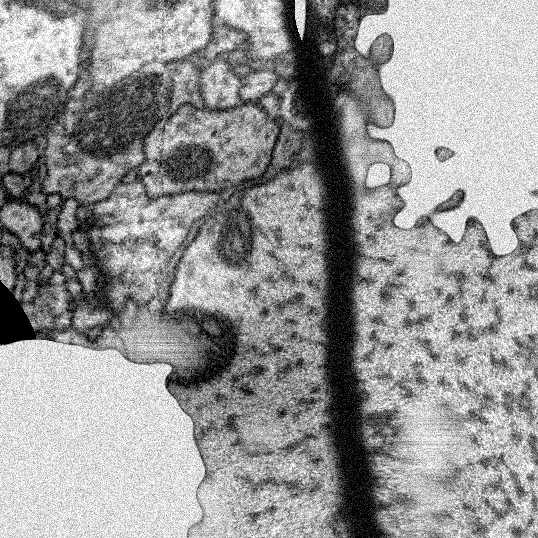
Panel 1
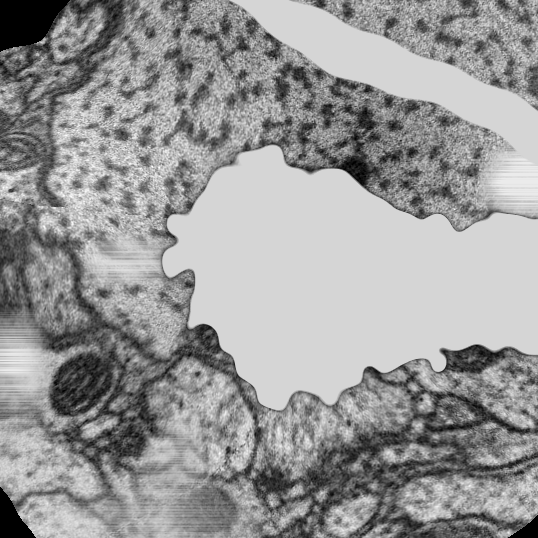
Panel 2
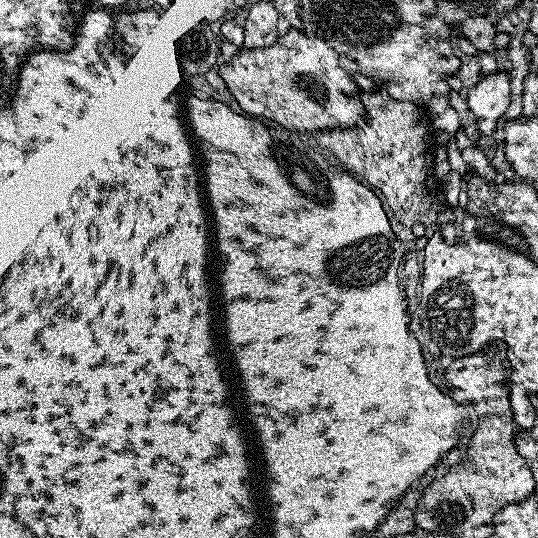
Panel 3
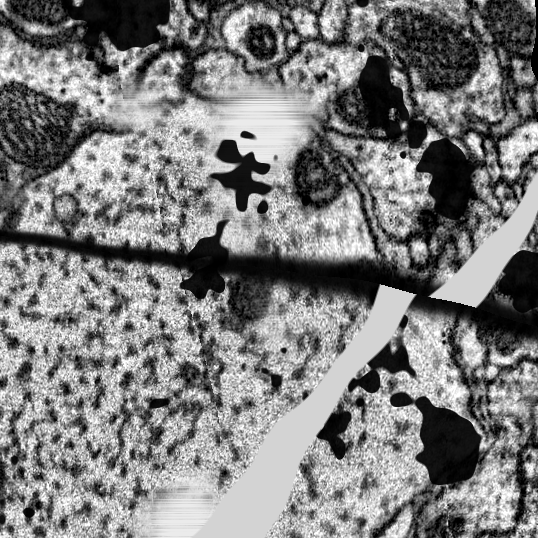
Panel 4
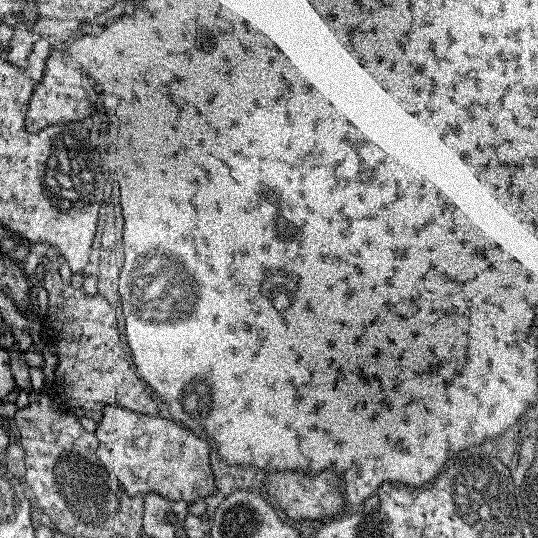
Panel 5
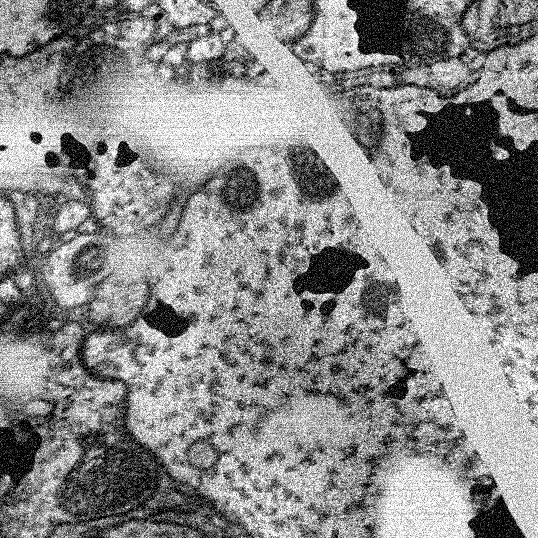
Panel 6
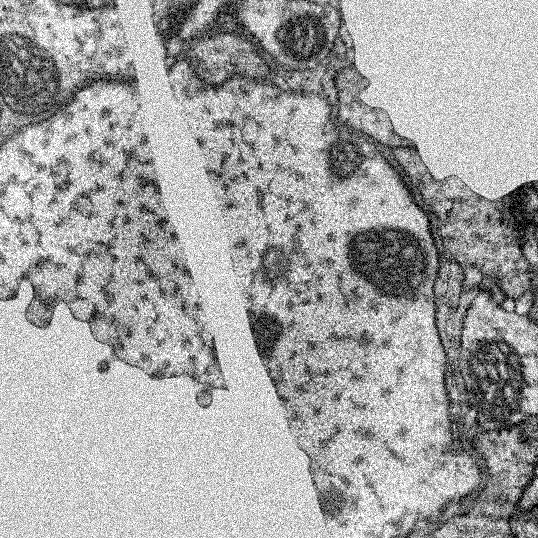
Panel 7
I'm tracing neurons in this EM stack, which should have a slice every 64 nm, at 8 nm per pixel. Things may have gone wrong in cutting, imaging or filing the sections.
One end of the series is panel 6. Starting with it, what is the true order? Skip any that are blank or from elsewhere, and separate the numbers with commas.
6, 4, 1, 3, 5, 7, 2

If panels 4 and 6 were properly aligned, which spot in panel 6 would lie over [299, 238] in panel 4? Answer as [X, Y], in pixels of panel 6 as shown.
[275, 217]

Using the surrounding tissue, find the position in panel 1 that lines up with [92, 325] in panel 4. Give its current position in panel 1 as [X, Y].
[495, 351]

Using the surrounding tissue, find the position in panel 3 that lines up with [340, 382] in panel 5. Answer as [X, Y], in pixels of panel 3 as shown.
[183, 165]

